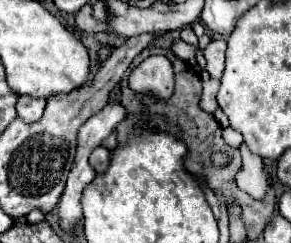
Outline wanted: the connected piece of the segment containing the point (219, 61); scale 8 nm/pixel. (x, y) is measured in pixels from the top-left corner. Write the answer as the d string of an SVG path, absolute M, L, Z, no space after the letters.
M224 39L210 41L210 45L202 51L204 59L206 59L206 71L214 79L222 77L222 71L224 71L224 51L226 51L226 41Z

